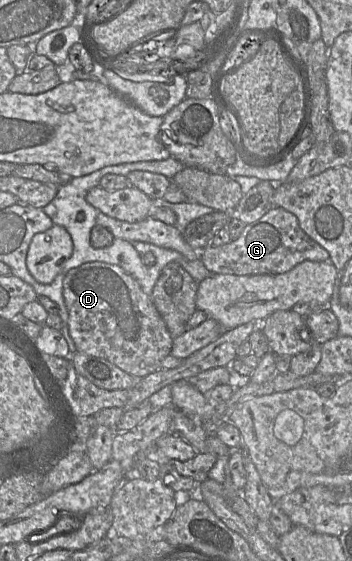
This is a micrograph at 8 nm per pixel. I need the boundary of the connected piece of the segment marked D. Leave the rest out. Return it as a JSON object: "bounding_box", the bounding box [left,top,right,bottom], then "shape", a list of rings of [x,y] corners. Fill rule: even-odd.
{"bounding_box":[63,261,173,378],"shape":[[[95,261],[72,268],[64,276],[63,297],[68,310],[69,334],[78,352],[105,359],[140,378],[158,371],[163,359],[171,355],[173,339],[151,297],[120,266]]]}

